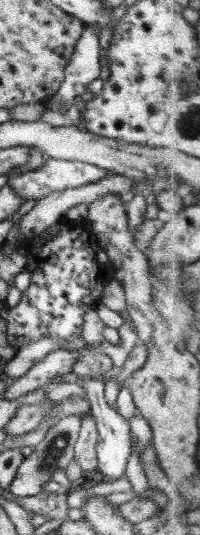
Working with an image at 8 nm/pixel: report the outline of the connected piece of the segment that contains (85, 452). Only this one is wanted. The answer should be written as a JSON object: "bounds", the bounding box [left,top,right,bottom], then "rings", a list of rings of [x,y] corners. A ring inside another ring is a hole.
{"bounds":[73,416,97,472],"rings":[[[82,416],[79,432],[73,445],[73,459],[82,472],[92,471],[97,467],[95,445],[97,442],[97,429],[92,416]]]}

